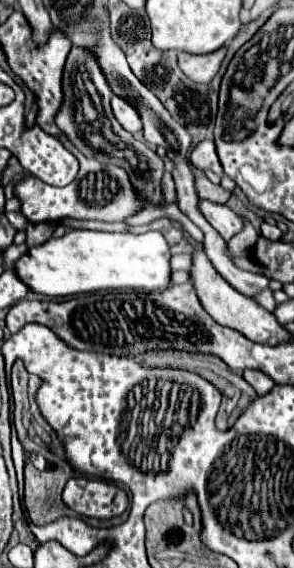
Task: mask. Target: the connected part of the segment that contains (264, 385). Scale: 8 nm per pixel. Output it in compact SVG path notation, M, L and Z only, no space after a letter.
M248 369L248 371L244 371L242 377L254 387L254 391L256 391L258 395L266 395L266 393L270 393L272 387L274 387L274 381L272 381L266 373L260 373L260 371Z

